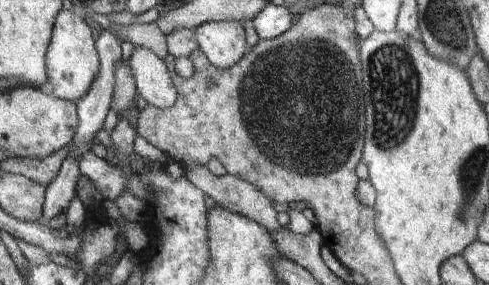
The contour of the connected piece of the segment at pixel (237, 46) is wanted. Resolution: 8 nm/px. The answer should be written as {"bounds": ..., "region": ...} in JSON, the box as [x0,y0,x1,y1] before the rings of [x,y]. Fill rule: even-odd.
{"bounds":[193,22,249,70],"region":[[[206,22],[193,30],[199,49],[219,70],[230,69],[249,51],[241,22]]]}

